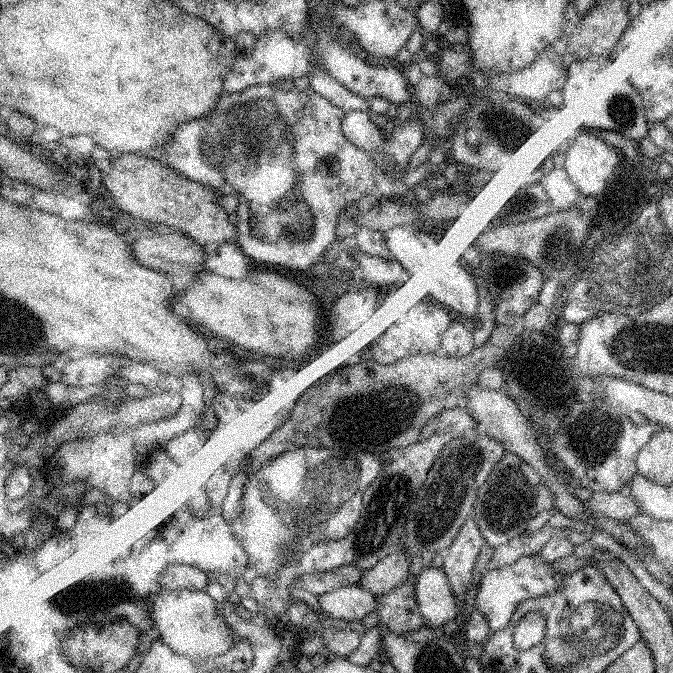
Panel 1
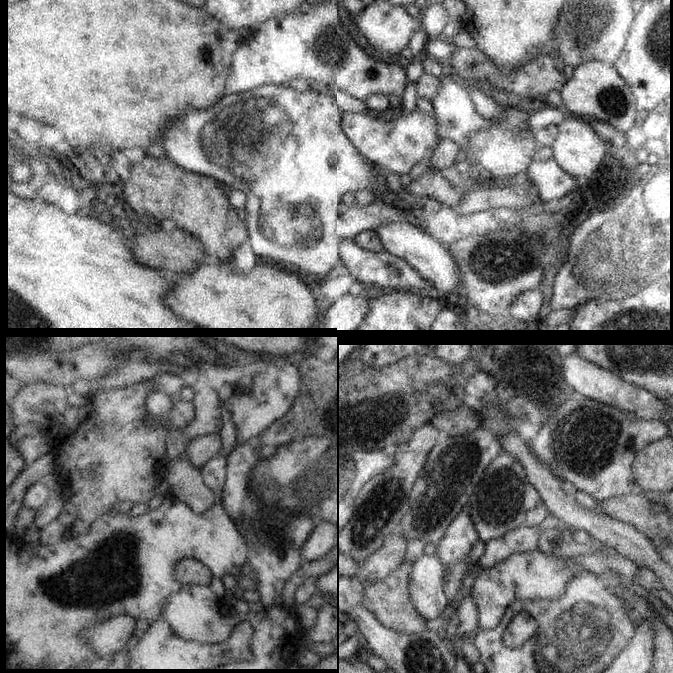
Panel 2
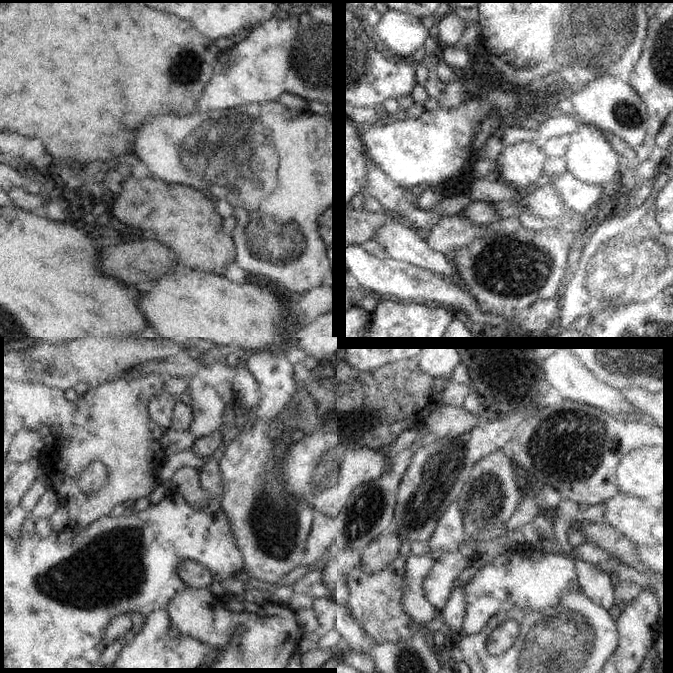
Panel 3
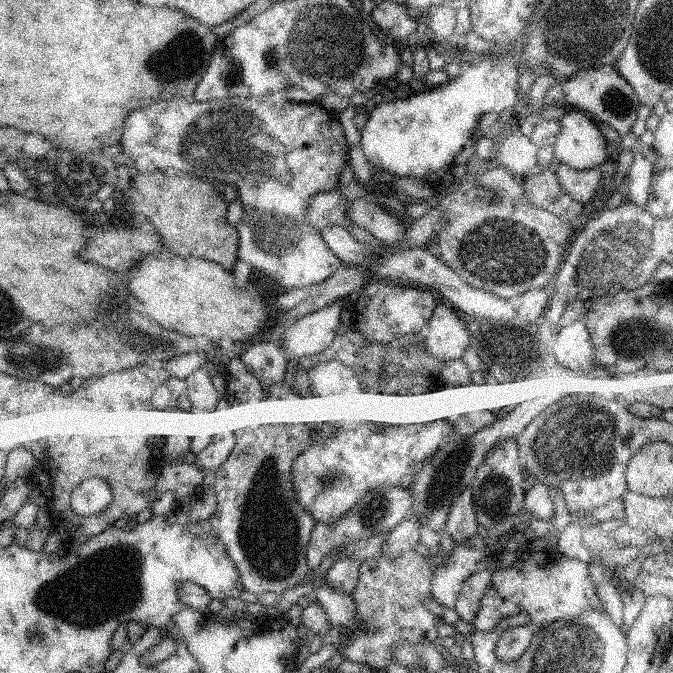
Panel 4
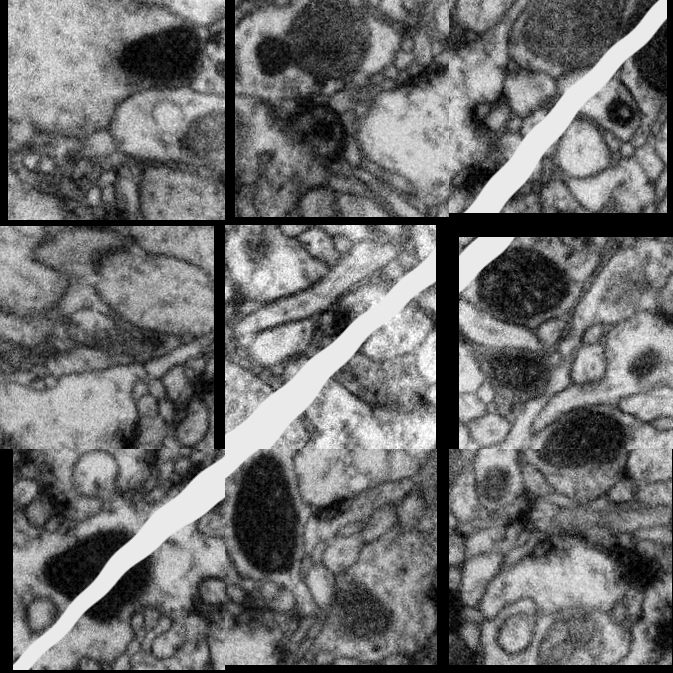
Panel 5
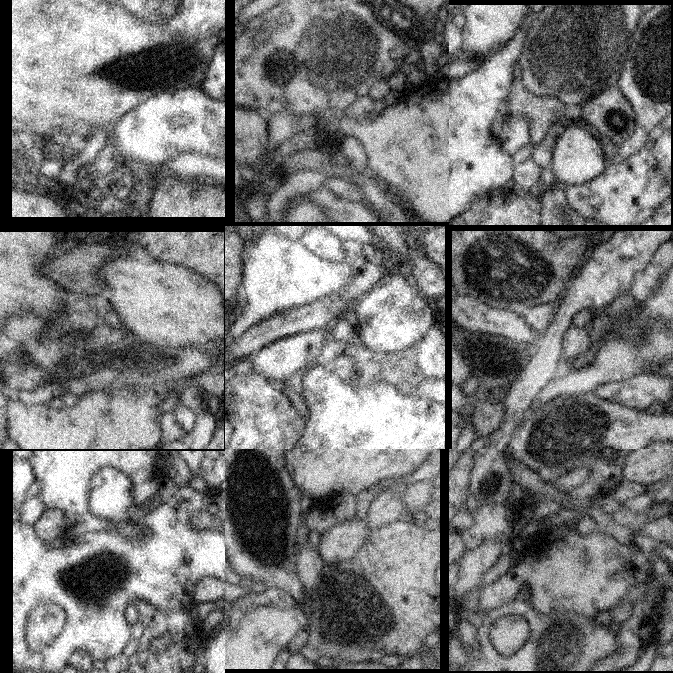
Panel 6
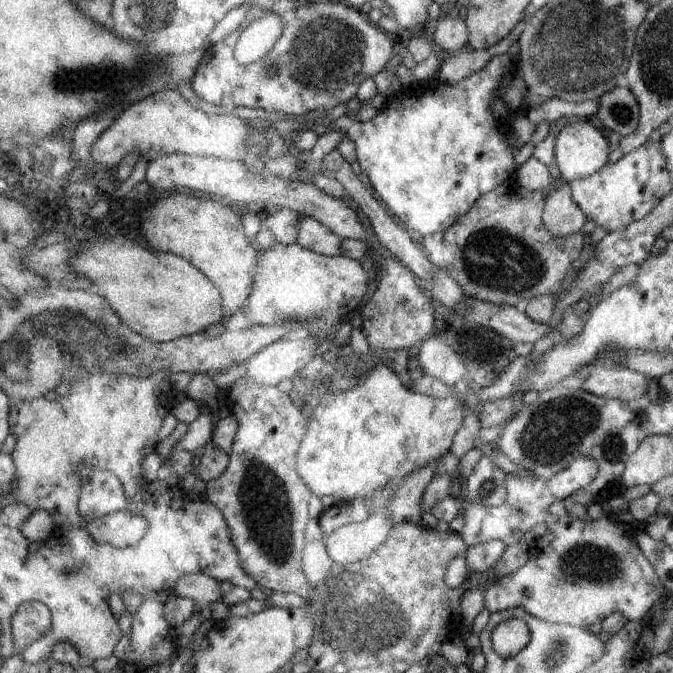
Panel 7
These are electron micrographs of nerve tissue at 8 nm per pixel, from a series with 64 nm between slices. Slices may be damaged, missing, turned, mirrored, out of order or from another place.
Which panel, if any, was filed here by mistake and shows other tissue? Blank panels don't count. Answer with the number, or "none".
none

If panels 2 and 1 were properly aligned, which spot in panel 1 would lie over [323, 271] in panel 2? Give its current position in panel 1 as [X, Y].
[312, 276]

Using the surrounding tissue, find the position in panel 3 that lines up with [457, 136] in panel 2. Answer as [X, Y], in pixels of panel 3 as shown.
[469, 145]

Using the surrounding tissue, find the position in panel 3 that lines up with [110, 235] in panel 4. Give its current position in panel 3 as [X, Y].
[106, 249]

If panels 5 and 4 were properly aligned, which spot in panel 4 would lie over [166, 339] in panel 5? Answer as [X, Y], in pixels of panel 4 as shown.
[187, 339]

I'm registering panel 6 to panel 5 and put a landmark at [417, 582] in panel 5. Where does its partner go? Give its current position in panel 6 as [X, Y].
[413, 578]

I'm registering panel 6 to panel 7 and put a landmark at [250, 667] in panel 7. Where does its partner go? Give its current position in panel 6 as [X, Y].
[241, 662]

